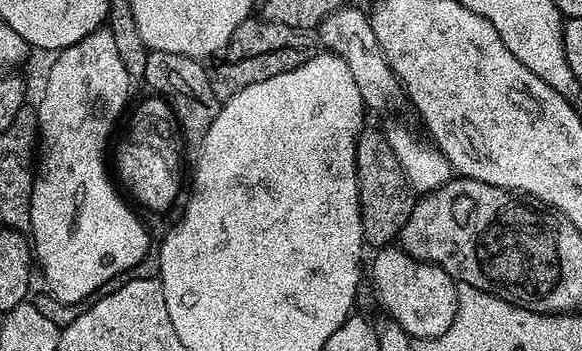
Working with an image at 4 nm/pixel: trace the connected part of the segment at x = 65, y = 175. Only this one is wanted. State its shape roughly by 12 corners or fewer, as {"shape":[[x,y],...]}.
{"shape":[[106,26],[36,104],[32,252],[82,304],[151,251],[106,173],[132,81]]}

